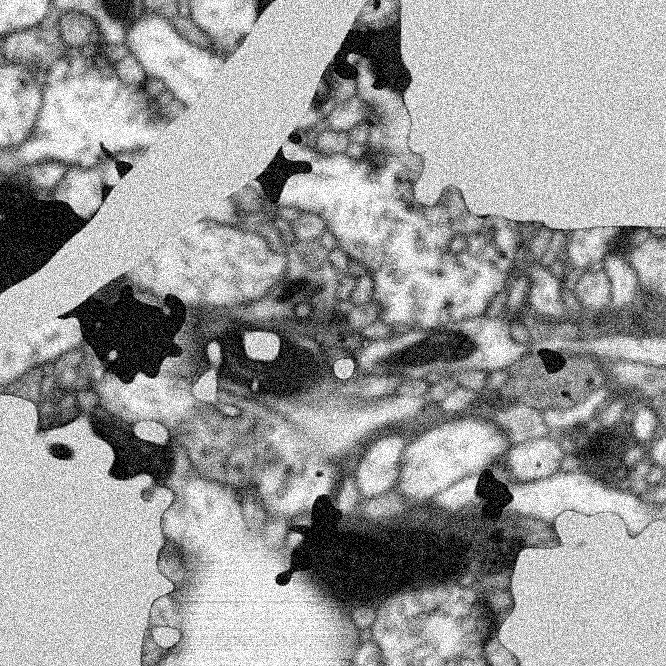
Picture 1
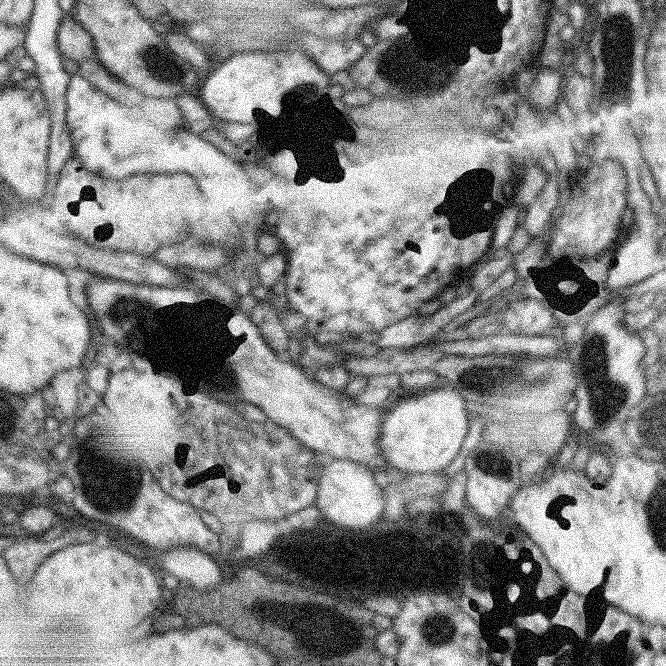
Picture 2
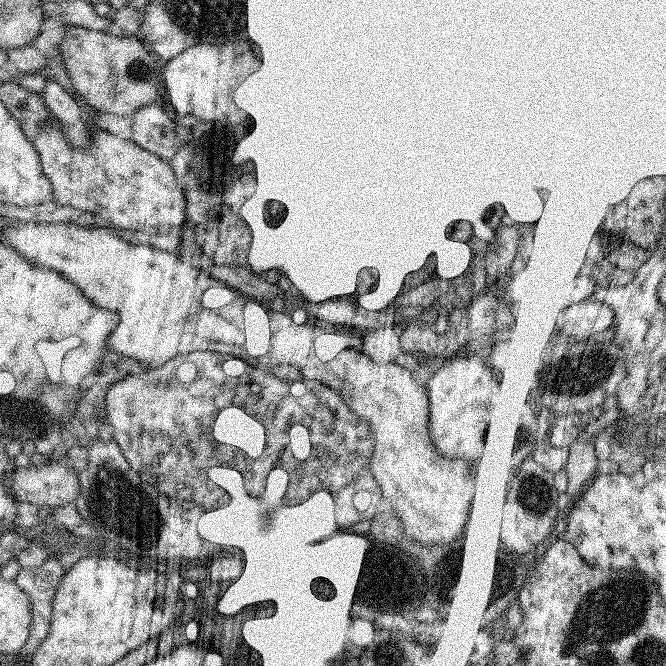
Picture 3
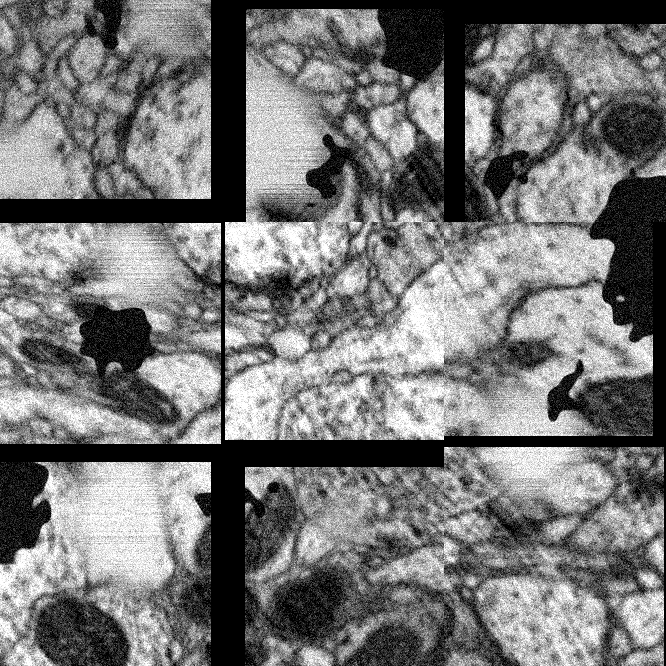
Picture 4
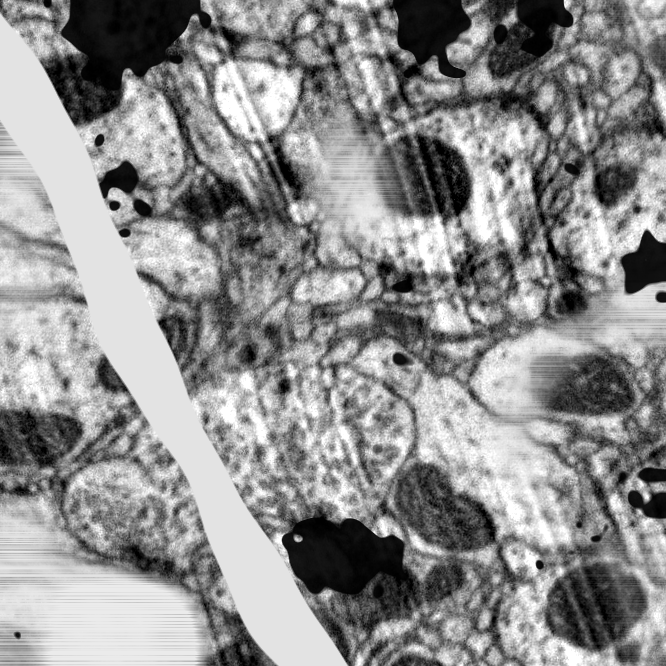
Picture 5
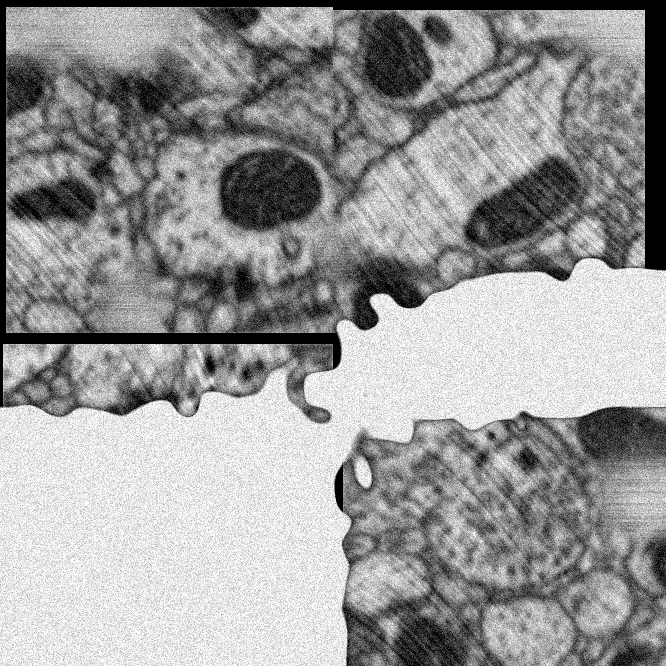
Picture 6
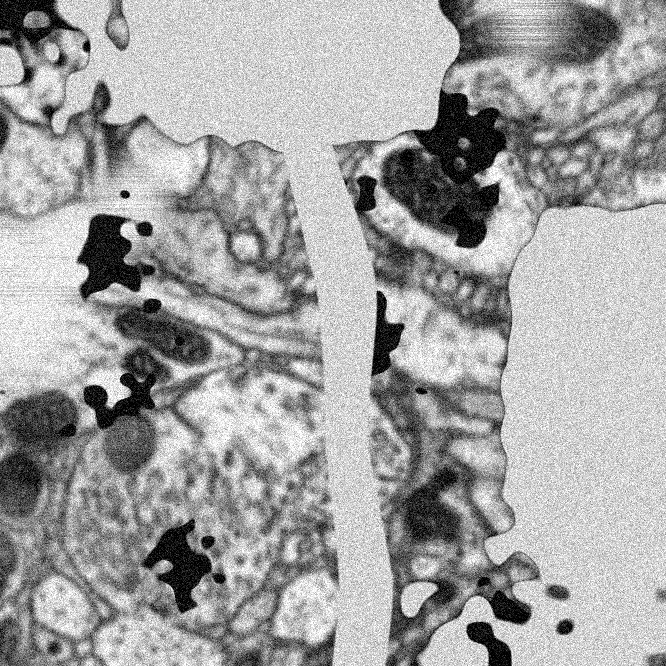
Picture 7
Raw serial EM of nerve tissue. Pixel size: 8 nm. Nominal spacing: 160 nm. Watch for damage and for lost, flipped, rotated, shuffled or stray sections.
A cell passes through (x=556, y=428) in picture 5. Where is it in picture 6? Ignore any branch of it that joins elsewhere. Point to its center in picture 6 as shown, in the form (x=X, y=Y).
(x=487, y=86)

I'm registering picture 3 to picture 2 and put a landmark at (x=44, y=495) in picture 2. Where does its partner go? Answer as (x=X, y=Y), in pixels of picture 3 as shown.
(x=33, y=510)

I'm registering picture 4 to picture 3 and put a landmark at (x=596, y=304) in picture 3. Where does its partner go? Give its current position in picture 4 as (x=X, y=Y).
(x=81, y=313)

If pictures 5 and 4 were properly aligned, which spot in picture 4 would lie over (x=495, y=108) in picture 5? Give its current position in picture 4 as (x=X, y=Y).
(x=197, y=85)

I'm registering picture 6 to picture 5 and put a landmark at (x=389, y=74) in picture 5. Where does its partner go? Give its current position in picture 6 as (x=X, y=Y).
(x=305, y=95)

